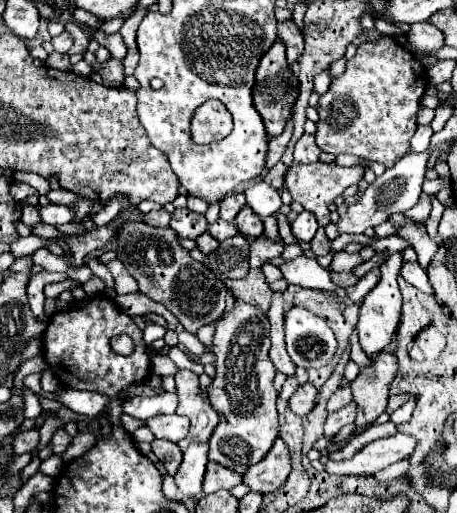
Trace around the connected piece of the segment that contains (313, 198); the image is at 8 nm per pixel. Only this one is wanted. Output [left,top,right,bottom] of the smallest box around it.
[284,162,364,226]

